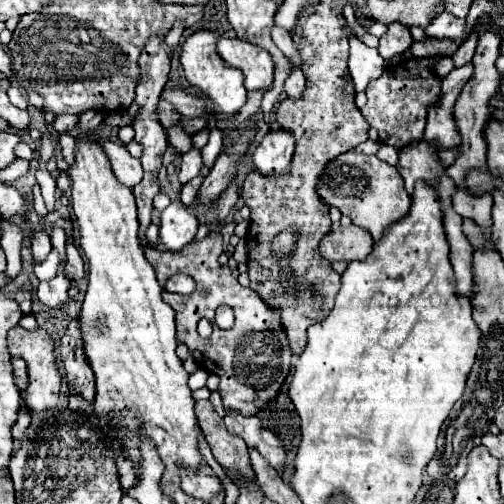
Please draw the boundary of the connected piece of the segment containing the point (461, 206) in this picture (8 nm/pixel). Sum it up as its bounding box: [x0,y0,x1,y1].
[452,189,492,225]

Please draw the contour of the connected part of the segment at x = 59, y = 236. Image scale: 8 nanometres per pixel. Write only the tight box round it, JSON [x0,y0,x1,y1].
[52,227,66,262]

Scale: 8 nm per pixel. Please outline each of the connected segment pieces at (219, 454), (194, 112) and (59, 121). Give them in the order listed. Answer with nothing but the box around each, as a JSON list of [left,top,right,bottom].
[[194,399,254,479],[162,89,204,117],[53,114,77,133]]

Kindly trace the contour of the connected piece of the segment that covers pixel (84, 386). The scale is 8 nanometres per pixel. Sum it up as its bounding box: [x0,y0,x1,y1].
[58,321,94,403]

